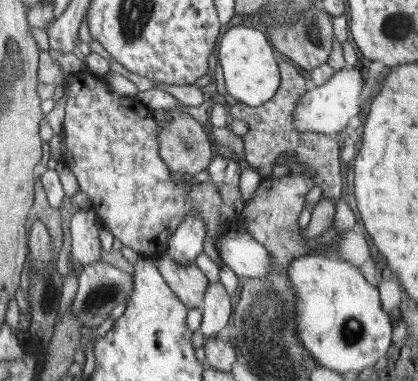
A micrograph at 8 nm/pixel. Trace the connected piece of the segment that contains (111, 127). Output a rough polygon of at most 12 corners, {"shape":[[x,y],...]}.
{"shape":[[88,70],[66,77],[62,161],[109,231],[165,253],[196,209],[222,261],[213,183],[173,180],[158,123]]}

